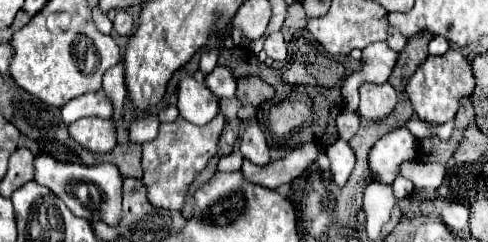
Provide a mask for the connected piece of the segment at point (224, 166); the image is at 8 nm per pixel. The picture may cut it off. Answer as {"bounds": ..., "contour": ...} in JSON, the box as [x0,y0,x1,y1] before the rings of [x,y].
{"bounds":[218,150,244,172],"contour":[[[234,150],[226,156],[222,156],[218,162],[218,172],[234,172],[240,170],[244,156],[239,150]]]}

